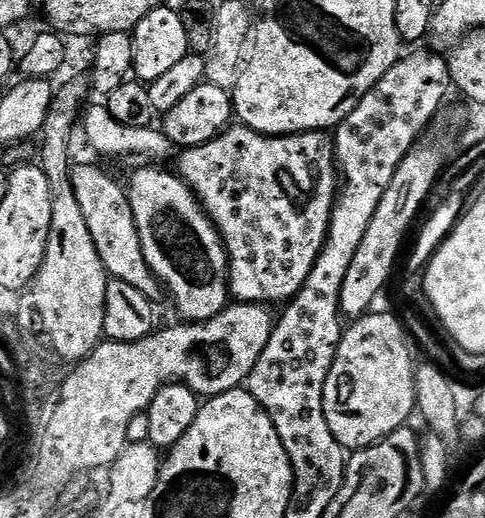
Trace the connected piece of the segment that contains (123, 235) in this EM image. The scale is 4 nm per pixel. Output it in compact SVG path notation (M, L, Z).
M76 164L71 171L71 182L77 195L77 203L85 215L85 223L89 223L89 235L93 235L93 243L108 274L114 280L137 287L141 295L158 302L159 296L164 296L165 290L155 272L147 265L141 249L137 223L133 219L133 207L127 199L124 186L122 184L119 186L105 170L98 169L95 165Z

